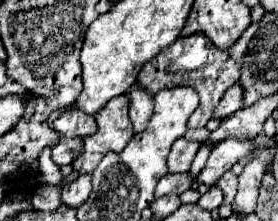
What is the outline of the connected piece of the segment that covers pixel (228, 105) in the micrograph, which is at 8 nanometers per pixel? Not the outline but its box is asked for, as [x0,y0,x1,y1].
[211,84,243,118]

